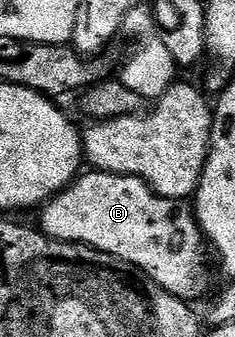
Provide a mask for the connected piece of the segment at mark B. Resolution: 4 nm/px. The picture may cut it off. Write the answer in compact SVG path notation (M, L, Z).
M86 170L44 204L39 214L40 230L52 239L85 243L122 259L183 300L194 301L209 287L210 252L197 224L196 210L184 199L158 195L141 179Z

